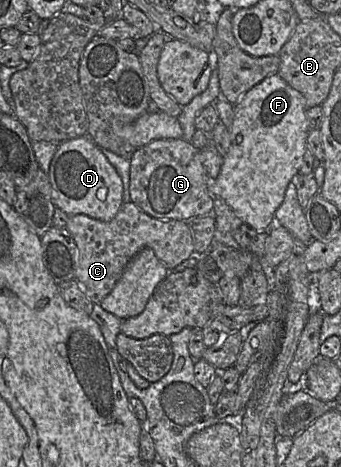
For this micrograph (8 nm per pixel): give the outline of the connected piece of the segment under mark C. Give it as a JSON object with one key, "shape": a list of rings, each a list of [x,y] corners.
{"shape":[[[123,202],[115,217],[108,222],[84,214],[68,216],[66,229],[76,244],[75,280],[81,285],[85,295],[93,304],[99,304],[112,291],[129,261],[145,247],[151,248],[169,271],[195,254],[192,234],[186,221],[161,220],[151,217],[132,202]]]}

